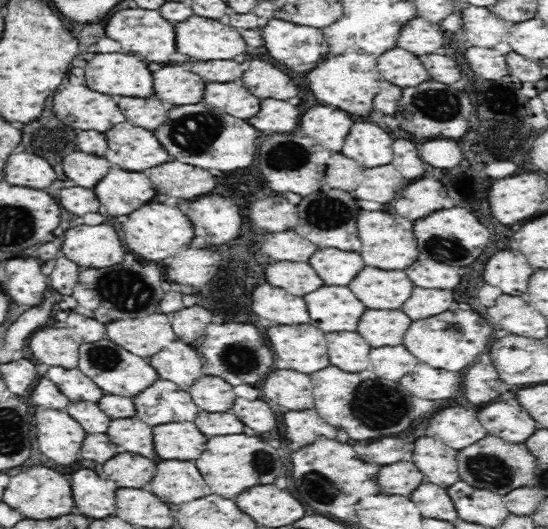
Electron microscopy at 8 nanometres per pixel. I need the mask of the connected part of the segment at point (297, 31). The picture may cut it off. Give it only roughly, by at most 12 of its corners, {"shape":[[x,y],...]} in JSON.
{"shape":[[274,17],[261,34],[271,58],[293,72],[329,54],[322,28]]}

